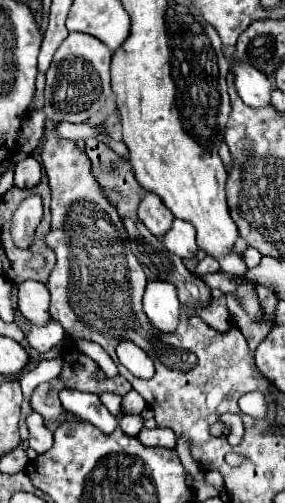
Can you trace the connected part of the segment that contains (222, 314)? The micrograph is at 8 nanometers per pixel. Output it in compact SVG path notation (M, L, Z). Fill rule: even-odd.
M212 300L212 304L204 310L198 310L196 316L200 316L208 326L212 326L218 332L230 330L230 314L226 306L222 306L218 300Z

